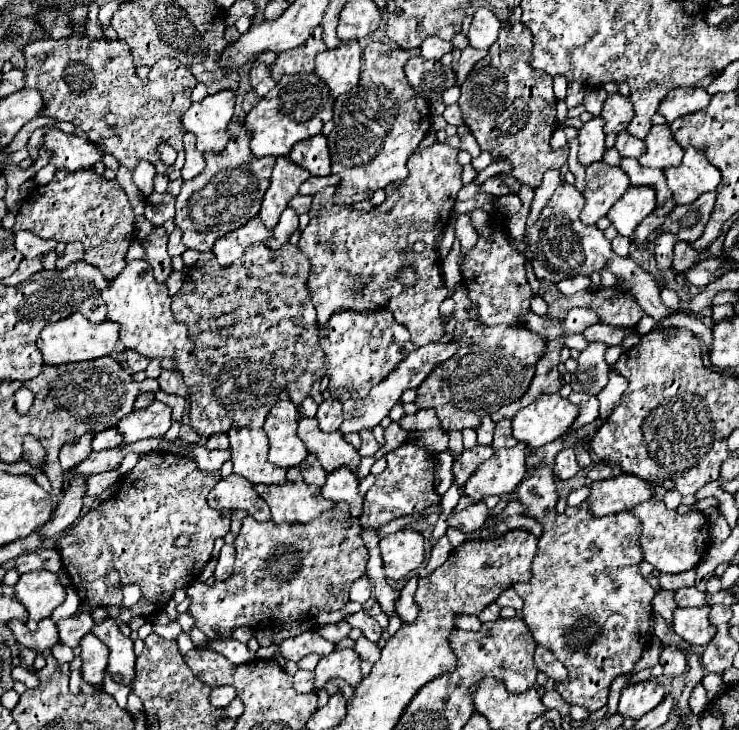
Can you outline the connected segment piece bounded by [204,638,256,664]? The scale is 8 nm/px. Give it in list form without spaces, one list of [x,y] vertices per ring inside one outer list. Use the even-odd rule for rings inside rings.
[[[220,638],[218,642],[206,640],[204,646],[216,650],[216,652],[220,652],[220,654],[226,656],[232,664],[244,664],[244,662],[250,662],[250,660],[256,658],[256,654],[250,652],[246,644],[242,644],[242,642],[234,640],[234,638]]]

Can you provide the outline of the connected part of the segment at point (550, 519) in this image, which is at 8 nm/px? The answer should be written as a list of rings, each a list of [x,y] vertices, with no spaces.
[[[538,466],[534,472],[530,472],[522,482],[520,486],[516,488],[516,494],[518,494],[518,500],[522,504],[526,504],[526,514],[534,516],[542,526],[544,526],[544,534],[542,538],[538,540],[538,552],[532,560],[532,580],[528,582],[528,586],[514,586],[514,590],[518,592],[518,596],[524,600],[524,608],[522,608],[522,614],[524,614],[524,622],[526,626],[530,628],[536,644],[540,646],[548,646],[556,658],[566,666],[568,670],[568,678],[564,682],[558,682],[556,684],[556,690],[558,694],[568,702],[568,704],[576,704],[576,706],[582,706],[586,708],[590,714],[600,710],[602,706],[606,706],[608,702],[608,688],[612,684],[612,680],[620,674],[626,674],[626,672],[632,672],[634,670],[634,664],[640,660],[642,656],[642,650],[646,646],[646,642],[650,642],[652,638],[652,632],[650,632],[650,618],[652,618],[652,598],[654,598],[654,588],[642,578],[640,574],[640,562],[644,560],[642,556],[642,550],[640,550],[640,518],[636,518],[634,514],[630,512],[618,512],[618,514],[610,514],[610,516],[594,516],[590,510],[588,510],[588,503],[586,501],[579,505],[579,511],[574,516],[566,516],[566,514],[558,514],[556,508],[554,508],[553,501],[557,501],[558,494],[556,492],[556,485],[554,482],[554,475],[552,468],[549,466]]]

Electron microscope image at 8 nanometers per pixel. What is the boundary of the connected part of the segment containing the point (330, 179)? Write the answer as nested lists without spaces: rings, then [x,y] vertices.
[[[310,176],[302,186],[300,186],[300,194],[316,194],[318,190],[326,188],[326,186],[332,186],[332,184],[338,184],[338,176]]]

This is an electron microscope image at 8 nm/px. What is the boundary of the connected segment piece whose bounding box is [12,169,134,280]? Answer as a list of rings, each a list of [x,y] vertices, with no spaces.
[[[61,169],[46,186],[34,186],[22,202],[16,224],[12,228],[28,230],[42,240],[56,242],[82,242],[86,262],[96,266],[106,280],[116,278],[126,266],[126,252],[134,240],[134,212],[128,196],[118,184],[94,174],[92,170],[69,172]]]

